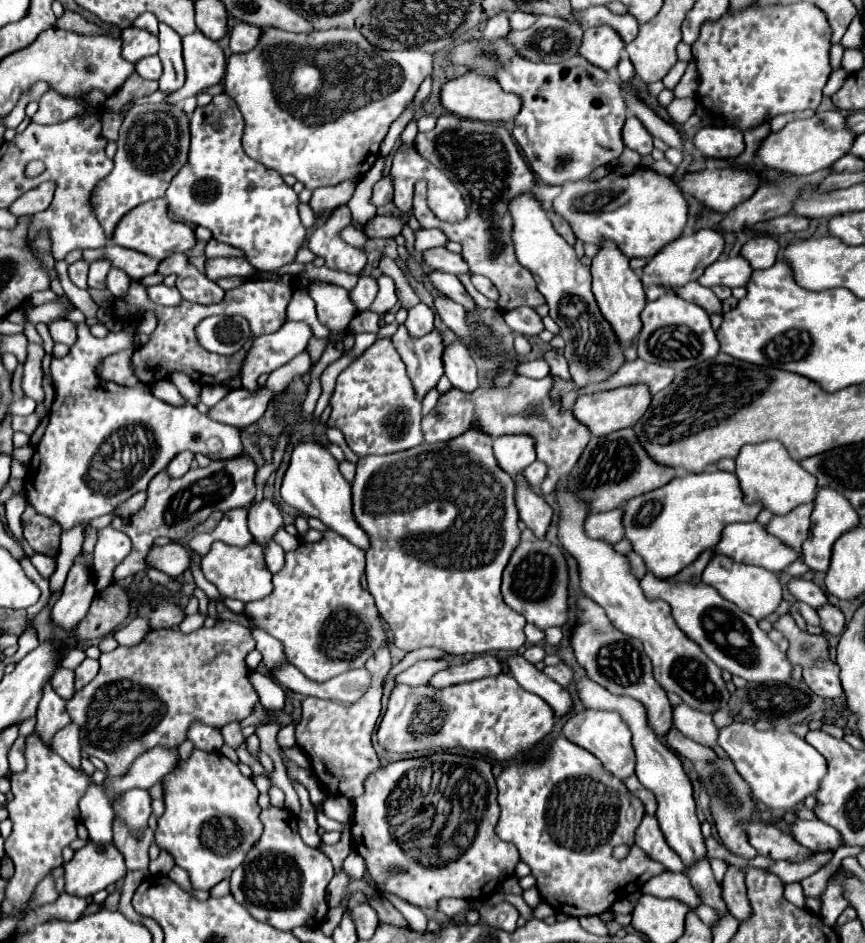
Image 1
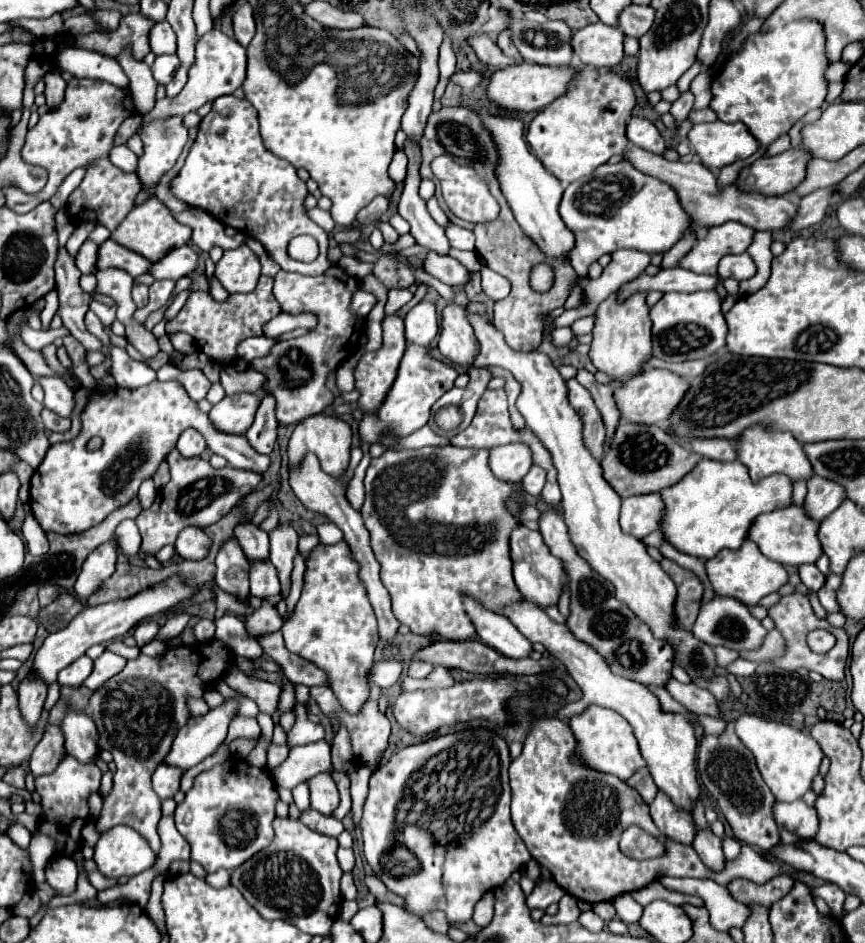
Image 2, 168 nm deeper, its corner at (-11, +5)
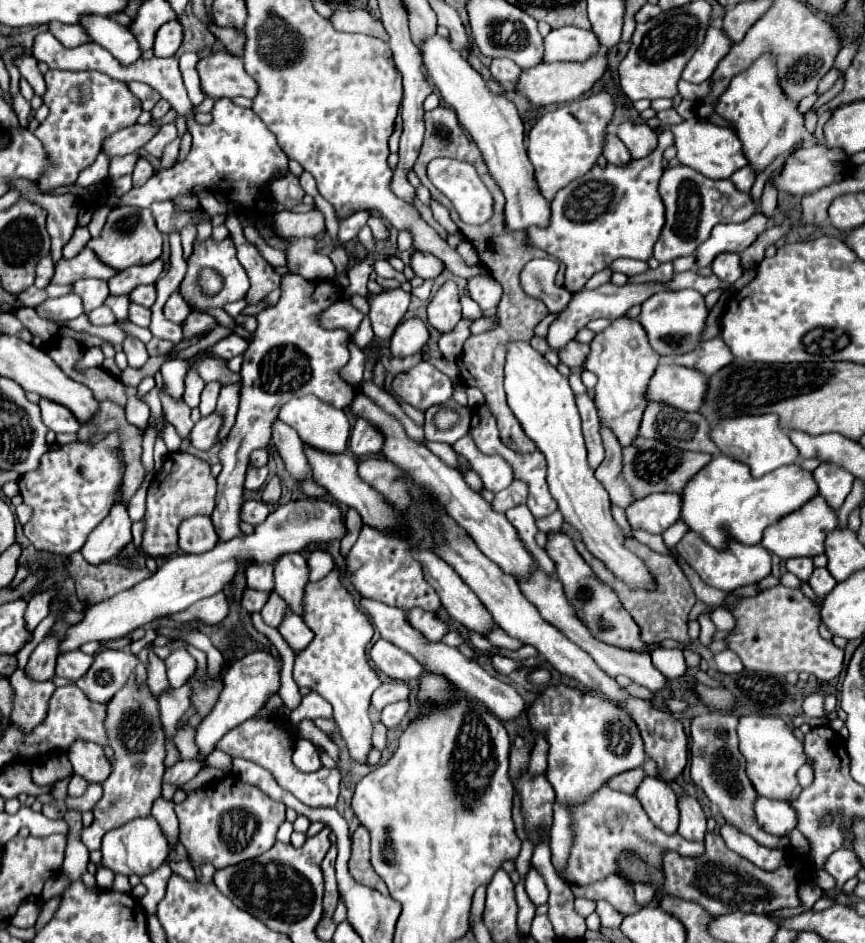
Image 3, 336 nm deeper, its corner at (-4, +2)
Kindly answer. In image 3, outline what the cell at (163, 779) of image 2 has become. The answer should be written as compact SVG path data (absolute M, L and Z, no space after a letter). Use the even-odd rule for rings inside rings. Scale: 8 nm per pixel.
M178 761L176 765L166 767L162 781L164 781L164 783L170 783L170 785L176 785L176 787L182 787L182 785L188 783L200 769L202 769L202 763L198 763L198 761Z

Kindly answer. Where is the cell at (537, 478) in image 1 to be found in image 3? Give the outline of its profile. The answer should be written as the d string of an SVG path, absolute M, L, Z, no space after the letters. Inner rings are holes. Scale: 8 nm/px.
M514 479L510 487L502 489L500 493L496 493L496 497L492 501L492 507L496 511L506 513L508 509L524 505L526 501L528 501L528 485L524 485L524 481L520 481L520 479Z

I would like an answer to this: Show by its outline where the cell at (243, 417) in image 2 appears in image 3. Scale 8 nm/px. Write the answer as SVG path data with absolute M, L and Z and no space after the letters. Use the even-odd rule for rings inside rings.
M210 413L208 417L202 417L194 429L192 429L192 435L190 435L190 443L196 447L196 449L210 449L218 443L218 433L220 433L220 427L222 427L222 415L220 413Z

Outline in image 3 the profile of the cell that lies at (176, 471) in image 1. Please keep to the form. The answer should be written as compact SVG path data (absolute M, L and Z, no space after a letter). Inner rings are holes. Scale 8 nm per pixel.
M156 373L154 377L156 377L156 385L160 387L160 399L162 399L162 409L164 409L166 421L176 427L176 431L178 431L178 435L182 439L188 439L190 431L194 427L194 423L190 419L190 407L184 401L174 401L172 397L168 397L162 391L162 377L160 377L160 373Z

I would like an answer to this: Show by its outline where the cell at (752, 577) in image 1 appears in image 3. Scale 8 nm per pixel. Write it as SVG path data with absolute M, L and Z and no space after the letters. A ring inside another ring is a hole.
M686 533L682 541L676 545L676 551L690 563L690 567L700 575L700 579L706 585L726 593L732 593L734 589L744 585L756 585L770 575L770 553L762 545L732 543L728 551L718 551L708 543L704 543L696 533Z

